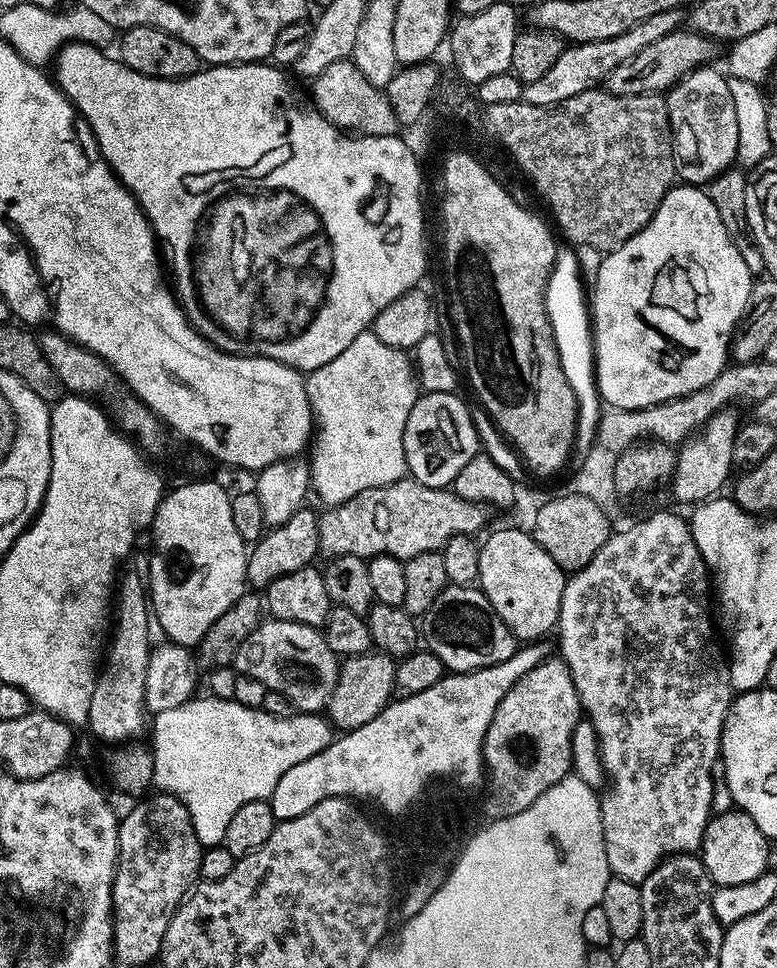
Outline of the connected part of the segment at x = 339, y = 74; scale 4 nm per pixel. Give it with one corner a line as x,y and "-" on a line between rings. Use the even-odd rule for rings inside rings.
350,58
326,66
326,70
322,70
322,74
315,76
311,84
311,103
316,105
317,110
335,128
358,136
397,135
401,124
391,108
388,97
381,89
366,82
366,74
362,74
362,70
358,70
358,66

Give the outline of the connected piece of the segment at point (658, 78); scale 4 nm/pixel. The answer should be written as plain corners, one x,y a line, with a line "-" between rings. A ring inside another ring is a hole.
677,30
666,34
666,38
658,38
646,50
634,54
627,62
622,62
615,70
610,70
606,81
607,91
619,96
637,96
638,94
667,93
686,74
690,74
695,68
703,68
716,56
717,41
709,40
706,36
700,36
691,30

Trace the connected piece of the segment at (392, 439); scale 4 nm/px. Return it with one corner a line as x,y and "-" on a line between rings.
371,330
360,332
338,358
318,370
307,373
306,394
314,417
314,443
311,445
311,491
320,495
321,505
341,504
362,490
393,484
405,479
408,463
404,453
406,418
418,399
418,377
409,353
402,348
386,346

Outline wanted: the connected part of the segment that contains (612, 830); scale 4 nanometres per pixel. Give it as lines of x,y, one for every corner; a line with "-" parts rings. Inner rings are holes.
656,512
653,516
622,529
621,532
620,529
613,531
606,546
602,546
602,550
598,550
598,554
594,554
594,558
590,558
590,562
582,566
580,572
571,573
565,579
558,621
559,632
559,659
566,662
574,678
583,715
594,726
600,743
600,757
606,777
606,787
600,796
600,817
608,870
612,876
640,885
667,856
699,853
704,831
714,815
712,811
714,777
711,774
711,767
720,759
720,739
724,729
724,719
734,699
726,652
721,645
720,648
716,645
718,632
710,615
710,573
704,564
702,554
698,554
698,546
692,537
689,521
685,517
683,520
682,517
675,516
672,512

